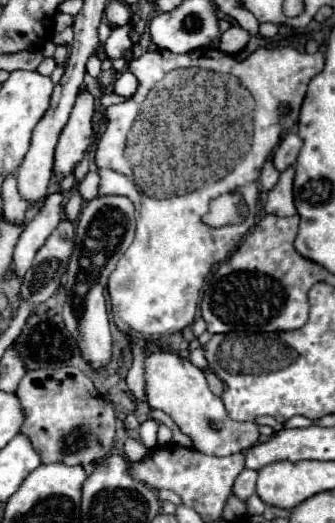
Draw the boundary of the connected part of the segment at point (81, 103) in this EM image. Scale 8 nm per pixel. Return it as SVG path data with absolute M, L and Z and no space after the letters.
M82 92L76 98L74 110L70 114L68 124L64 126L54 156L54 176L62 180L70 176L78 162L84 158L86 148L92 142L92 114L94 114L94 98L90 92Z

